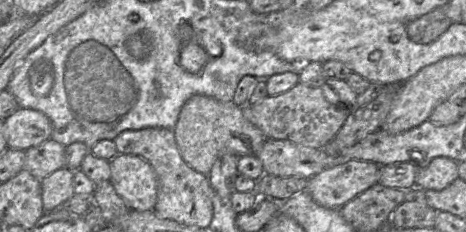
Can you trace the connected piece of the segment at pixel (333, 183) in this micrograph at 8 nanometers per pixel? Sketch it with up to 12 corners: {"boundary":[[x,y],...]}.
{"boundary":[[351,159],[308,179],[320,206],[340,209],[379,181]]}

